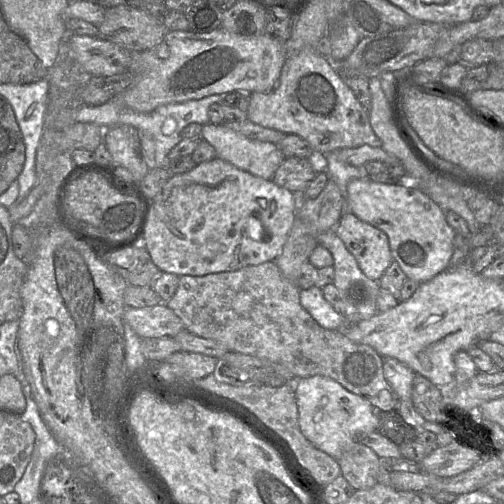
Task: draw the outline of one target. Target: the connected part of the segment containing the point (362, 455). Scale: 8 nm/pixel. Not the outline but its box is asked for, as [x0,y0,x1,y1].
[338,443,379,491]

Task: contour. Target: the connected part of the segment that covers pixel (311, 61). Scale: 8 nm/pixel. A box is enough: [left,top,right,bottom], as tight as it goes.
[246,48,382,154]

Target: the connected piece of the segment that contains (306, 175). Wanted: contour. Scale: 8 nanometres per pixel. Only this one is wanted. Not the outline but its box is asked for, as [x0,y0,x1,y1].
[272,157,316,195]

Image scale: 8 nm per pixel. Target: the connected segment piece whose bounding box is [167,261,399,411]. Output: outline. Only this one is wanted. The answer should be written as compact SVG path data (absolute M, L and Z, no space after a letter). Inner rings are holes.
M267 261L259 265L246 266L231 272L213 273L205 276L181 276L178 289L167 305L181 319L186 330L202 338L216 340L225 345L229 351L249 354L281 364L285 366L296 378L306 378L315 375L327 376L341 384L351 393L364 398L370 402L373 407L379 408L381 411L390 411L395 409L399 404L399 400L384 376L383 357L371 346L359 344L350 340L342 330L329 330L319 325L319 323L301 305L300 290L301 289L296 282L289 280L282 274L275 261Z

